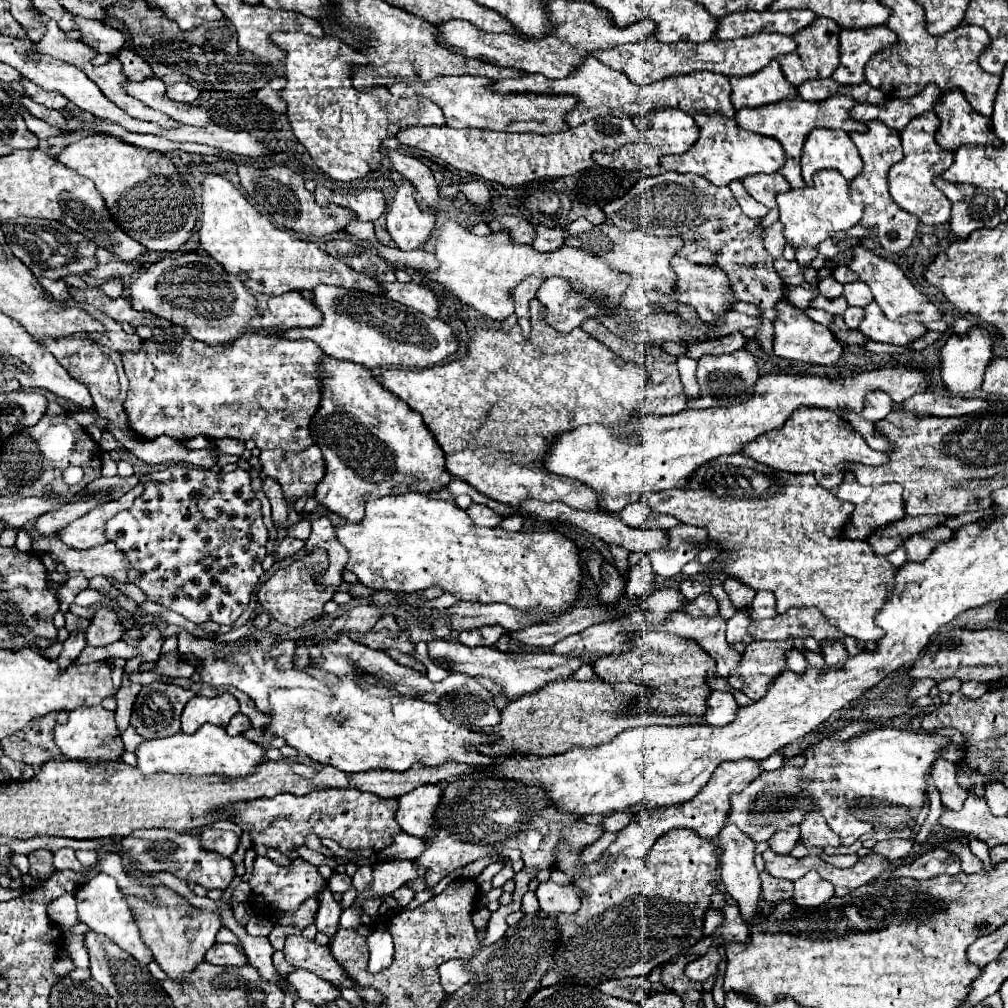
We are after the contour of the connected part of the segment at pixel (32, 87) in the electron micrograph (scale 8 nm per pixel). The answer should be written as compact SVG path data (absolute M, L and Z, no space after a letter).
M22 78L22 86L24 86L26 94L28 94L34 102L38 102L38 104L42 104L42 106L46 106L46 108L62 110L62 108L68 104L68 100L66 100L62 94L46 92L46 90L42 90L40 86L36 86L34 82L30 82L28 78Z

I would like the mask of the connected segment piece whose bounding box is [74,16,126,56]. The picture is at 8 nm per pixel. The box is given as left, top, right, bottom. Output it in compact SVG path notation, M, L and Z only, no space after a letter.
M74 16L74 20L80 26L82 42L92 46L94 50L114 56L114 54L118 54L124 48L126 36L120 30L110 28L110 26L102 24L102 22L96 22L96 20L80 18L80 16Z

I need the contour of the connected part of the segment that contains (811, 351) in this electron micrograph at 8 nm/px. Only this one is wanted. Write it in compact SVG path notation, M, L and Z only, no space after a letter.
M780 302L778 306L778 318L774 322L774 354L788 358L788 360L800 360L810 364L822 364L832 366L840 360L844 352L844 344L836 340L836 336L830 332L828 326L812 322L802 310L790 306L788 302Z

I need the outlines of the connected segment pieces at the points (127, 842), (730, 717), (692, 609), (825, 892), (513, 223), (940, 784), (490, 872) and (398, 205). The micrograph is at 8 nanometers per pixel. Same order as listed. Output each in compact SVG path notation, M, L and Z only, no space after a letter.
M138 830L120 840L126 852L130 852L138 870L142 872L170 872L180 880L194 882L206 890L226 890L234 880L234 862L220 858L218 854L200 848L200 836L180 834L172 830Z
M712 692L708 700L708 712L704 718L708 724L722 726L736 720L734 718L736 710L738 710L738 702L732 696L732 692Z
M700 594L696 600L692 600L686 606L686 612L692 616L716 616L718 614L718 602L710 594Z
M808 872L794 882L794 904L802 908L816 908L834 896L834 886L820 878L818 872Z
M502 216L502 228L510 232L514 242L532 244L536 238L536 226L518 216Z
M940 758L940 762L936 762L932 770L932 780L940 792L942 806L946 806L948 810L962 810L968 790L964 790L956 780L956 764Z
M490 864L490 866L482 872L482 876L476 878L476 884L478 884L480 892L488 892L488 890L492 890L492 878L494 878L500 870L502 870L500 864Z
M404 182L388 206L386 228L400 250L420 250L436 228L432 214L418 206L414 192L416 188Z

